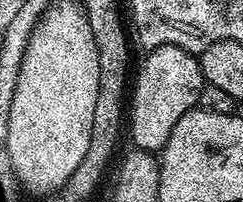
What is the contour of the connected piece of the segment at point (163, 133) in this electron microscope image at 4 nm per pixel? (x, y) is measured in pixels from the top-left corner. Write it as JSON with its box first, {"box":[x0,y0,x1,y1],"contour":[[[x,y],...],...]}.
{"box":[129,43,205,153],"contour":[[[166,43],[150,48],[146,54],[143,68],[136,75],[134,72],[133,90],[129,95],[131,139],[138,150],[159,153],[169,141],[173,125],[177,125],[185,113],[196,110],[205,84],[198,58],[184,47]]]}

